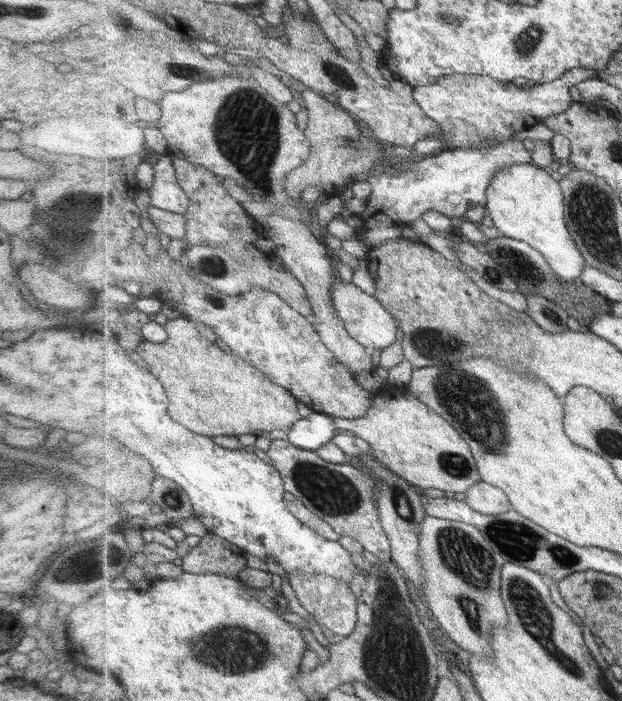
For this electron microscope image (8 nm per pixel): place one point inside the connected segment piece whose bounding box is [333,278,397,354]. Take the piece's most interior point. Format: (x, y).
(365, 317)

